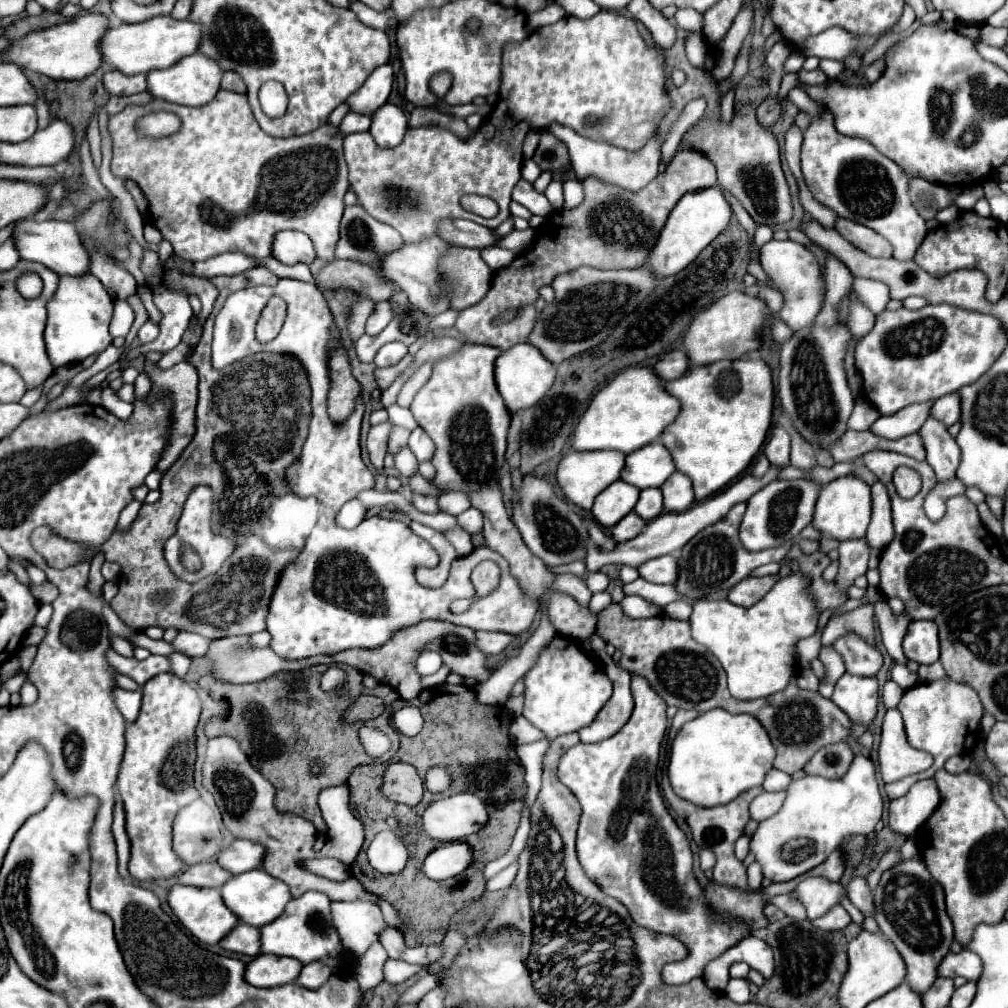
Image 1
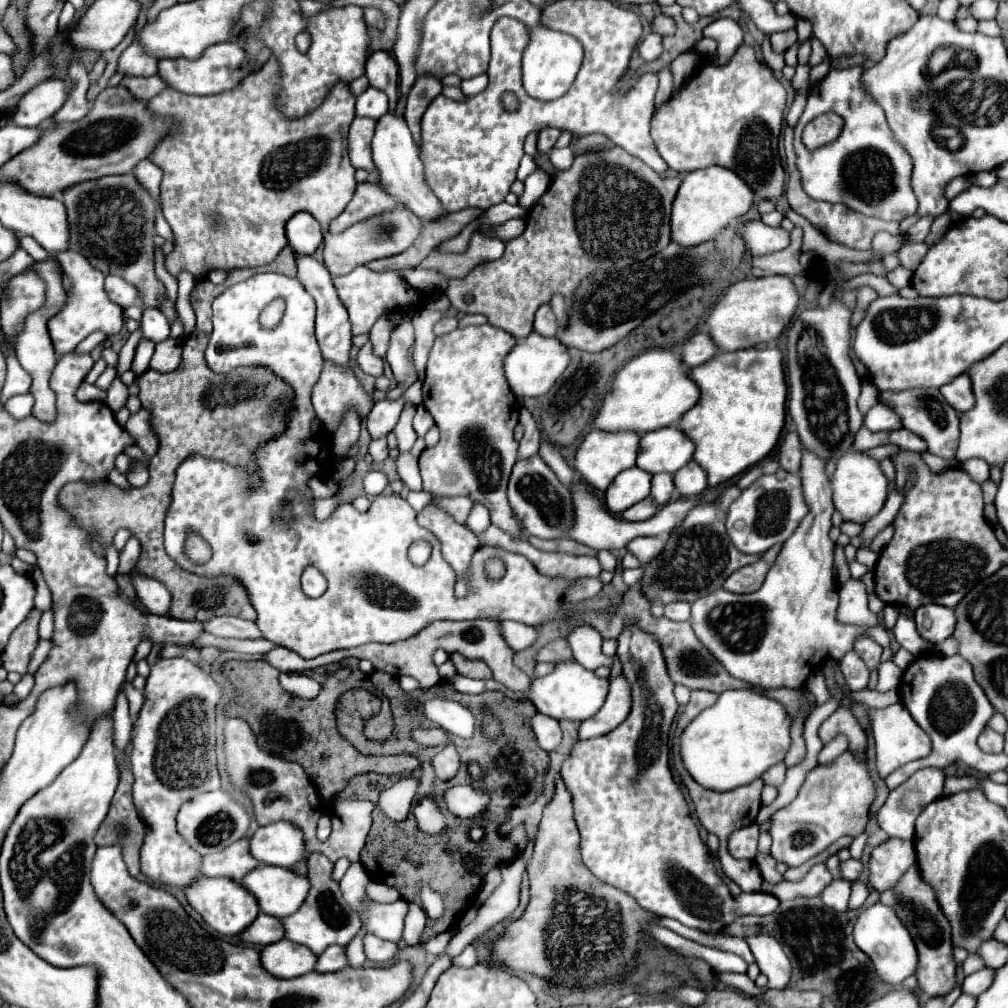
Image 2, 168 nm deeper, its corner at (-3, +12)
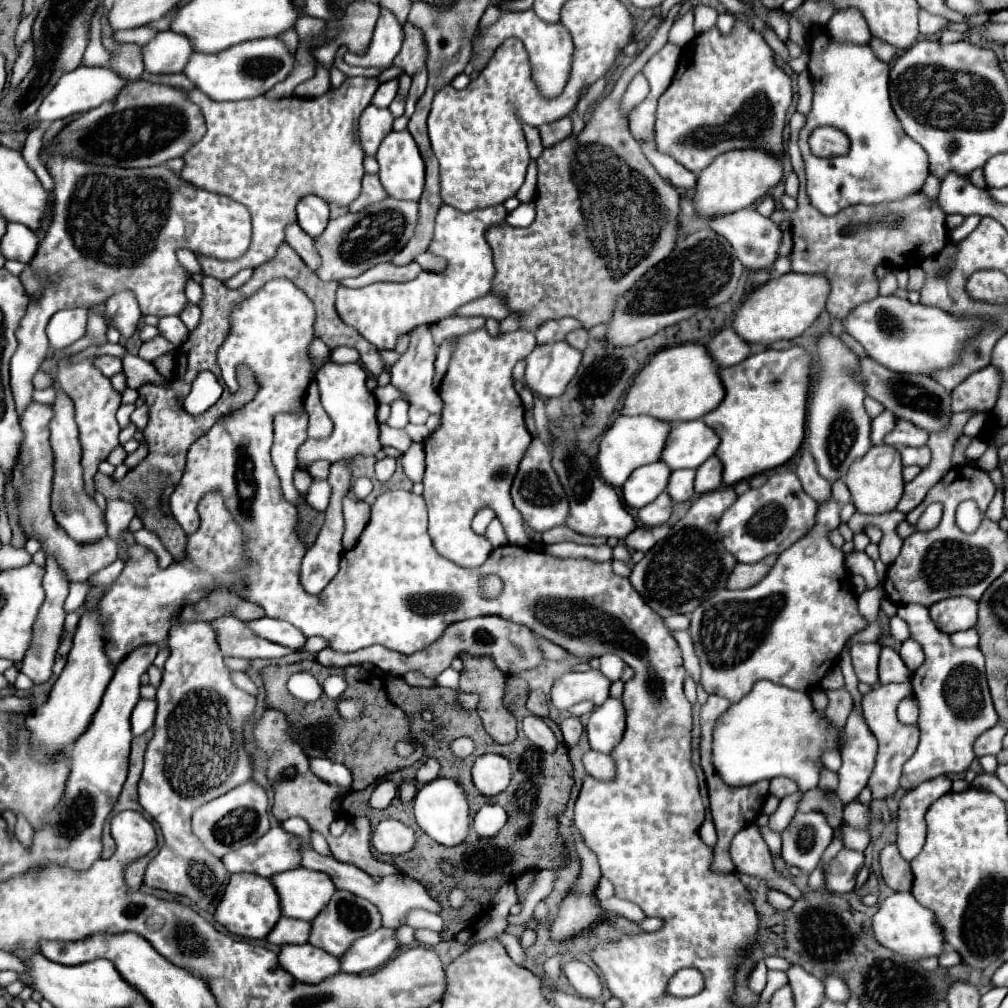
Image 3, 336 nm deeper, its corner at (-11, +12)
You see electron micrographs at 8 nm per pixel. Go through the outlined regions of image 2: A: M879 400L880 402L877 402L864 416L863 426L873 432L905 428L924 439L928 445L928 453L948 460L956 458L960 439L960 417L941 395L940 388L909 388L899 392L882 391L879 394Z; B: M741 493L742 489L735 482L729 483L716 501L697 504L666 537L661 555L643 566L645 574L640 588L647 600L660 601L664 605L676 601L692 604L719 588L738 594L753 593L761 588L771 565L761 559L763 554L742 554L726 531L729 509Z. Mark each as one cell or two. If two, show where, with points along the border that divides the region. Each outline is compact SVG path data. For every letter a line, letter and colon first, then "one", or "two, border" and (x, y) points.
A: two, border (879, 402), (887, 405), (897, 414), (901, 420), (902, 427)
B: two, border (760, 559), (735, 570), (722, 583), (722, 587)

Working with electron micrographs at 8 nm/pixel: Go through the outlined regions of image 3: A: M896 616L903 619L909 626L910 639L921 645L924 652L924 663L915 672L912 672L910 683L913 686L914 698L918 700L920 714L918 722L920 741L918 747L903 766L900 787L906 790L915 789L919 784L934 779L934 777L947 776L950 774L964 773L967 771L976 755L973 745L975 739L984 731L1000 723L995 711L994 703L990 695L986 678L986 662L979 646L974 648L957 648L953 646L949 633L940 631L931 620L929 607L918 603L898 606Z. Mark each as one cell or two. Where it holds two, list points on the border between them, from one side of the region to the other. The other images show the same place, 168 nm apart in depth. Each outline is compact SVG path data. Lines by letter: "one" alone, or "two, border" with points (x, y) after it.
A: one

